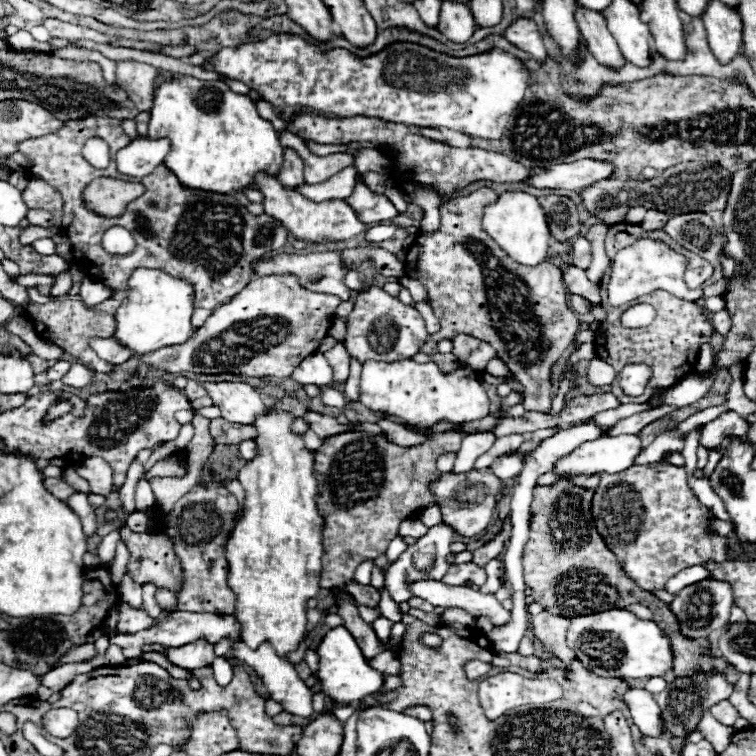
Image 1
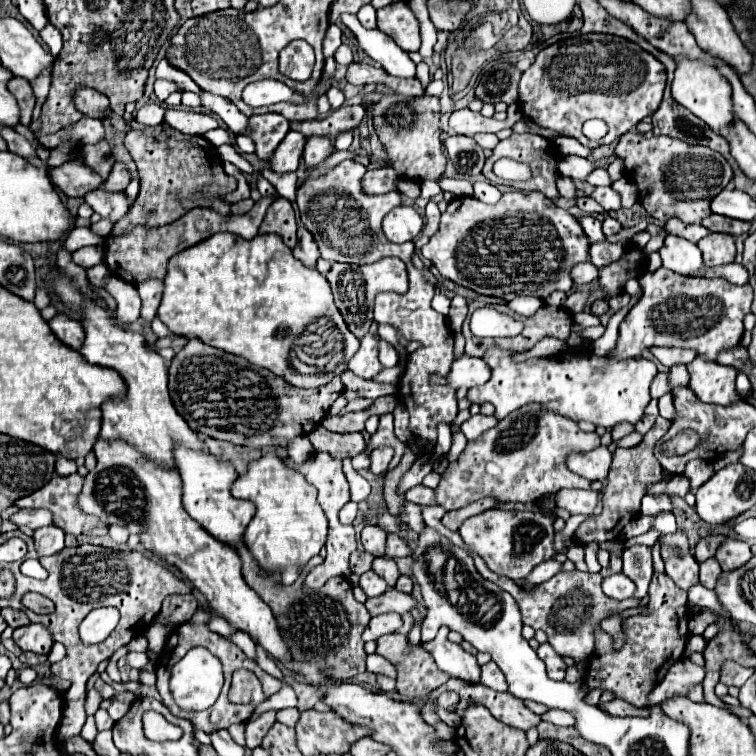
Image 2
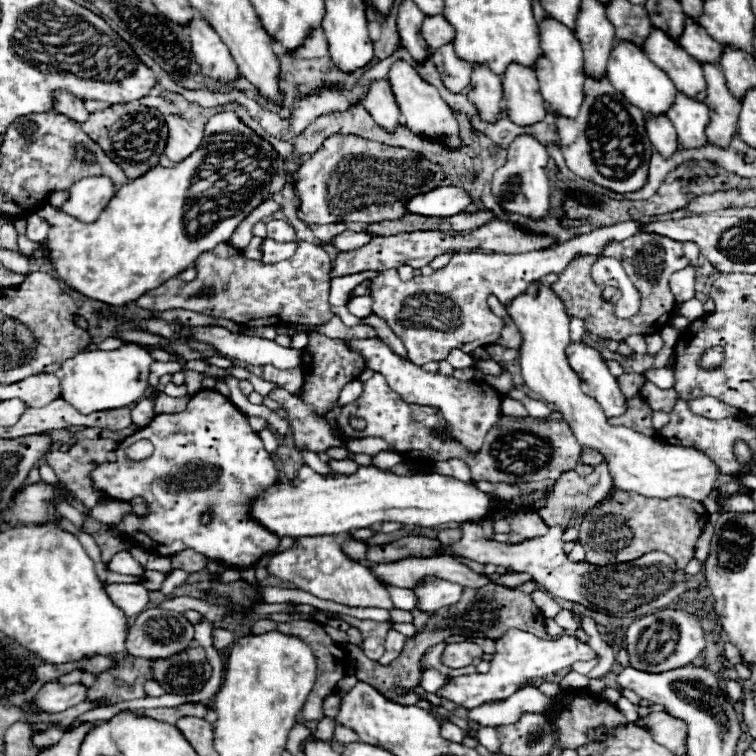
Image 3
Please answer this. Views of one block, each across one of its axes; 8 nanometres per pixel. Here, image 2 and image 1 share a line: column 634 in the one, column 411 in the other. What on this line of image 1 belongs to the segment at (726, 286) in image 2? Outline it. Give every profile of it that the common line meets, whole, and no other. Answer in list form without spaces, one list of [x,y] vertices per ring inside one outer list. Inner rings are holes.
[[[378,286],[364,288],[356,296],[356,306],[348,314],[348,330],[346,330],[344,346],[360,362],[366,360],[392,362],[392,360],[412,358],[426,340],[428,340],[428,332],[424,326],[424,318],[412,304],[410,306],[402,304],[398,298],[392,298]]]

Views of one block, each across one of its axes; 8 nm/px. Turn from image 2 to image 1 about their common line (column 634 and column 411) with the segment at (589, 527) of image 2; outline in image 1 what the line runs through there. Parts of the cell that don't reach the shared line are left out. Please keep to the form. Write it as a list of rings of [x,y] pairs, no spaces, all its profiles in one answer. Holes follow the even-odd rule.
[[[382,418],[376,424],[386,434],[388,442],[378,434],[354,430],[328,436],[314,452],[314,470],[318,476],[316,504],[324,516],[324,568],[320,586],[332,588],[344,584],[356,604],[368,608],[378,606],[380,592],[374,586],[352,582],[356,568],[364,560],[376,560],[386,550],[388,542],[398,536],[402,520],[416,518],[422,508],[436,504],[436,498],[428,490],[428,484],[440,476],[436,458],[444,452],[458,452],[464,438],[462,434],[428,434],[424,442],[424,436],[390,420]]]

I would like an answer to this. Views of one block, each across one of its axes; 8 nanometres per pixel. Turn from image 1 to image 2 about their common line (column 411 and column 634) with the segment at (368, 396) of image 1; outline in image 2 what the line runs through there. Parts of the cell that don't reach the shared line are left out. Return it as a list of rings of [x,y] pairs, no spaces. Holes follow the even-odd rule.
[[[488,348],[484,360],[492,368],[492,378],[484,386],[470,388],[466,396],[472,404],[494,404],[494,416],[498,420],[506,418],[510,412],[522,408],[528,402],[538,402],[570,420],[588,420],[608,430],[620,422],[636,424],[644,416],[644,408],[650,402],[650,382],[658,374],[656,364],[646,358],[608,362],[602,356],[582,354],[574,360],[564,360],[556,356],[514,362],[510,360],[510,356],[510,350]]]

